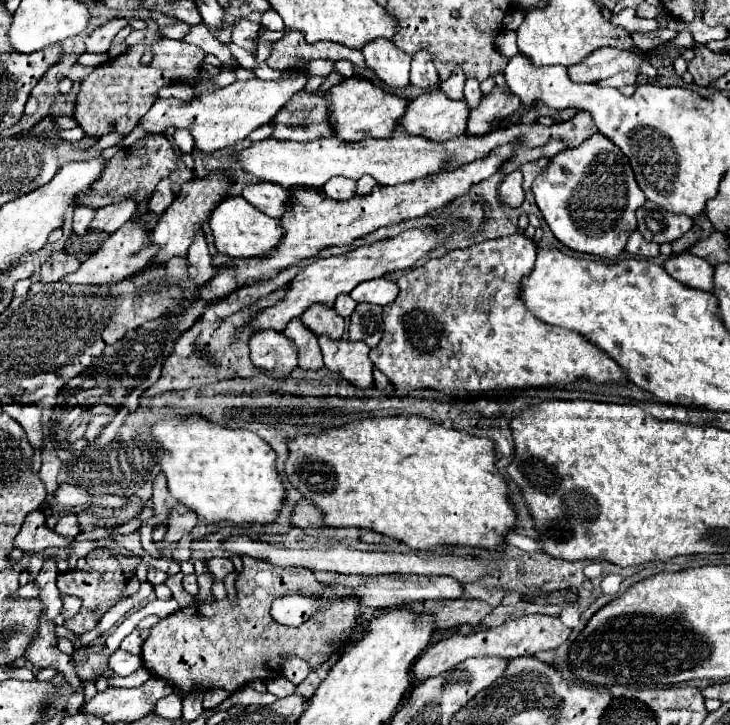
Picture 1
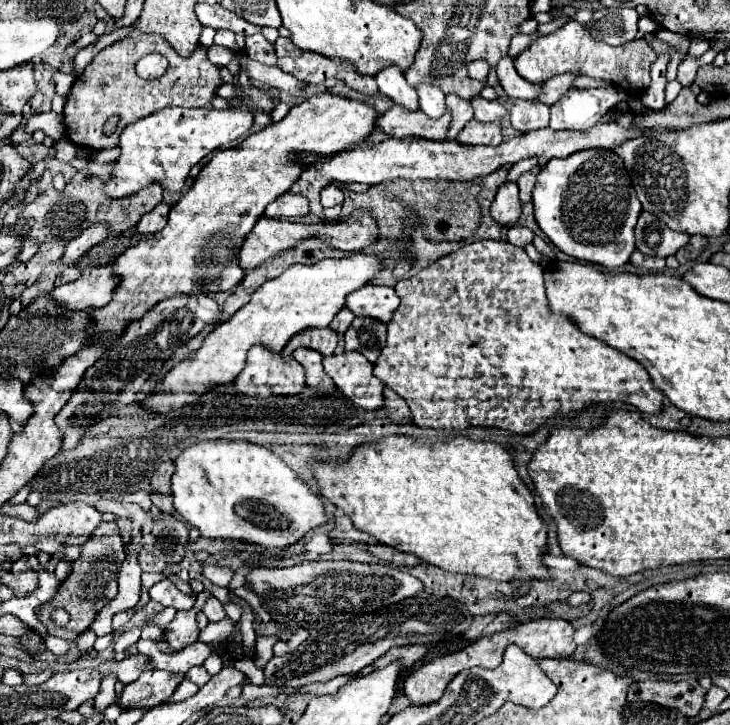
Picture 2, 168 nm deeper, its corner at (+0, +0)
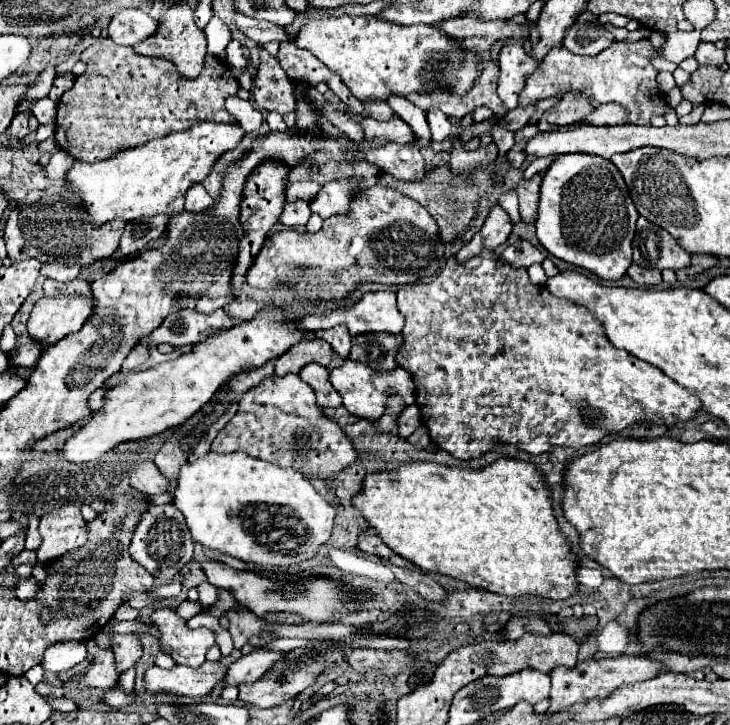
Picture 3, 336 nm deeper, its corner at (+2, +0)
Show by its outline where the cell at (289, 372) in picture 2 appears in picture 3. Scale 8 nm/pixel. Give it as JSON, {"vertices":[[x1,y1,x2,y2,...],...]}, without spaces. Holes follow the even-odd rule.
{"vertices":[[292,373,284,377,266,377,258,387,244,393,238,413,212,441,212,449,216,453,244,451,250,457,278,463,280,467,290,467,306,477,318,479,330,479,344,471,358,455,344,429,322,415,312,387],[276,457,282,457,282,461,276,461]]}

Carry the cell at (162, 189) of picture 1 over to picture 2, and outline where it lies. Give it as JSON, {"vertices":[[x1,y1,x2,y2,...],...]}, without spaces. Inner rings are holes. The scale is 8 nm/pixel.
{"vertices":[[166,201,158,203,152,211,148,211,148,213,140,219,140,223,138,223,136,231,138,231,138,233,142,233,142,235,150,235,150,233,160,231,160,229,166,225,168,211,170,211,170,205,168,205]]}

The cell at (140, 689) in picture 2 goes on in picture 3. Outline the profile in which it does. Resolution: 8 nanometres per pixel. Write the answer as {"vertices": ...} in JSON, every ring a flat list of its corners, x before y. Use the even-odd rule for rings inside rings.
{"vertices":[[206,661,198,669,190,669,186,665,174,665,172,669,160,669,150,667,146,671,146,691,148,693,176,693,176,695,188,695,188,697,204,697,212,689,220,687,226,677,228,667,224,667,220,661]]}

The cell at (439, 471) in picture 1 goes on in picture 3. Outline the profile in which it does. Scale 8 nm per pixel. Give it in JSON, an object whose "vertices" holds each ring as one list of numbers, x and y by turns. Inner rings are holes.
{"vertices":[[498,459,496,463,492,463,486,469,480,471,472,471,472,469,458,469,458,467,444,467,438,463,424,463,424,461,414,461,414,463,402,463,398,467,398,471,392,473,372,473,366,475,364,479,364,489,362,493,354,499,354,505,362,511,362,515,366,517,366,521,376,529,376,533,380,535,380,539,392,549,396,551,400,557,416,563,418,567,426,569,426,571,434,571,434,573,442,573,448,575,452,579,460,579,472,587,478,589,486,589,492,593,500,593,500,595,510,595,510,597,520,597,520,595,536,595,536,597,546,597,546,599,568,599,572,595,578,593,578,579,576,579,576,569,578,569,578,557,570,551,570,543,568,539,562,535,558,521,554,517,554,509,552,509,552,501,550,501,550,489,546,485,544,475,536,469,534,463,530,461,520,461,520,459]]}

